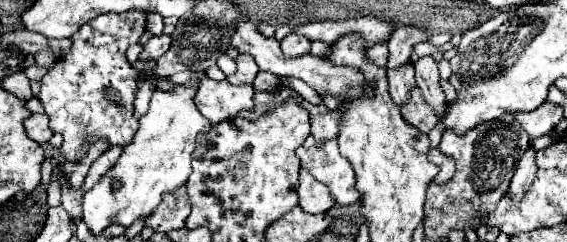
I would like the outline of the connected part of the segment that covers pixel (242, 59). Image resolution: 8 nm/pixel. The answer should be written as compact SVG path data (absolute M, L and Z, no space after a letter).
M238 55L236 65L238 65L238 71L234 75L230 75L228 81L232 85L252 85L258 75L258 65L256 65L254 57L252 55Z

